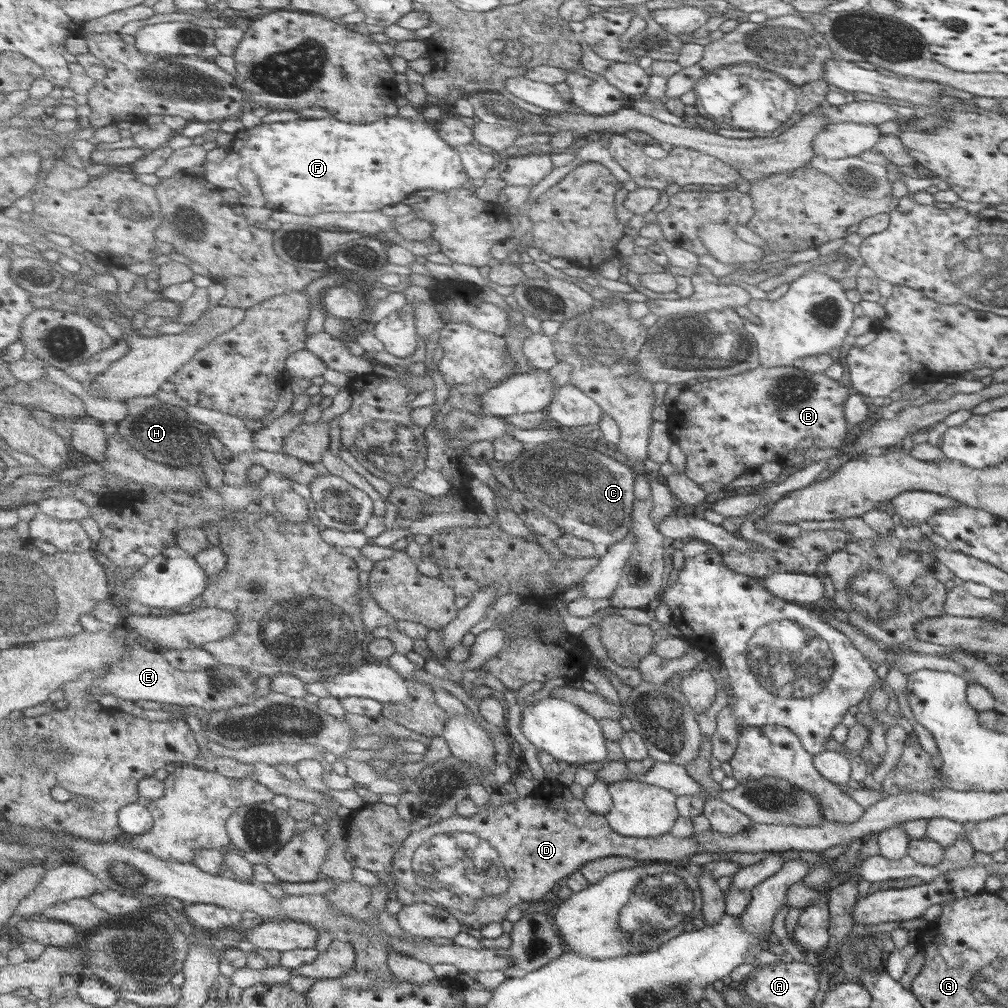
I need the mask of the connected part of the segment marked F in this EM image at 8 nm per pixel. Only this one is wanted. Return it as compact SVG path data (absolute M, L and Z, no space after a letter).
M401 114L378 122L356 124L330 118L314 120L290 120L287 122L264 123L251 129L244 129L234 135L228 157L221 163L206 161L210 182L222 190L234 189L244 194L244 187L238 180L242 168L249 168L258 175L259 184L268 199L276 205L277 211L285 211L304 217L323 213L376 212L386 206L400 204L411 194L436 190L450 192L466 187L472 180L464 168L460 152L436 130L433 122L423 116L406 118Z

